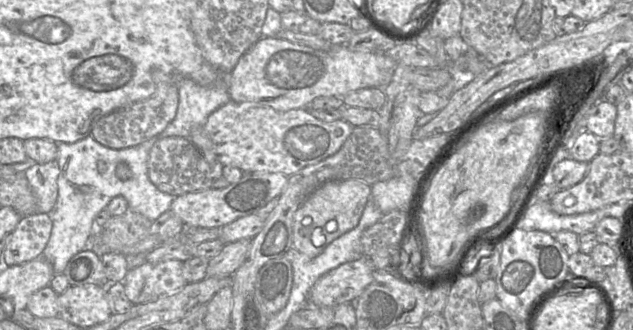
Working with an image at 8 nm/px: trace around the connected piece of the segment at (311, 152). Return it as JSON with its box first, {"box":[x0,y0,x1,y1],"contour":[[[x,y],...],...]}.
{"box":[202,100,354,177],"contour":[[[233,100],[211,113],[202,127],[213,143],[217,161],[223,166],[237,167],[243,172],[282,173],[288,177],[335,154],[354,128],[343,119],[331,122],[319,120],[306,108],[277,111],[270,106]]]}

